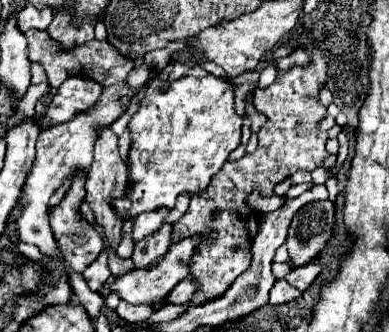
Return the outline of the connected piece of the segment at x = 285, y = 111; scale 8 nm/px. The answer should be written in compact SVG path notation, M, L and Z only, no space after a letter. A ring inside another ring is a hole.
M310 31L300 35L298 47L310 55L310 63L306 67L292 65L290 71L278 71L278 77L272 85L254 91L254 107L258 113L266 115L268 121L258 131L258 147L254 153L244 155L232 165L224 165L222 171L212 179L210 191L202 195L194 195L190 199L188 211L172 225L172 243L186 237L200 237L200 243L188 263L190 277L196 279L198 289L194 297L190 297L192 305L204 305L216 297L222 297L226 289L234 283L238 275L242 275L250 267L250 245L260 229L260 213L256 213L248 205L248 195L254 187L260 187L262 197L274 195L274 187L296 173L298 169L314 171L322 167L328 157L326 139L328 133L318 129L318 123L328 115L326 107L320 105L318 93L328 79L328 65L314 43ZM218 209L218 219L212 221L210 213ZM216 231L216 241L210 239L210 233Z

